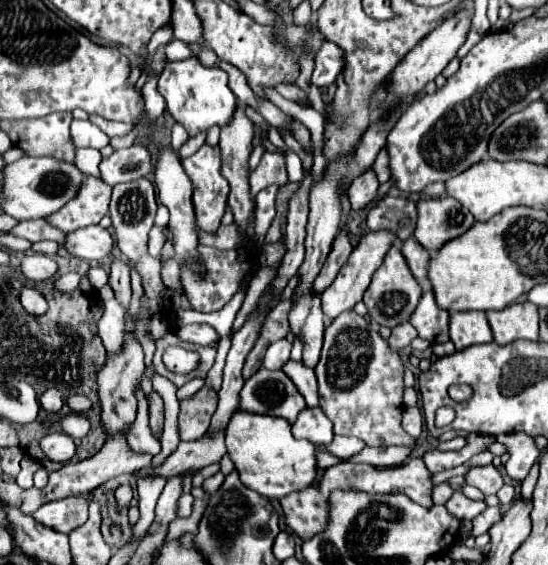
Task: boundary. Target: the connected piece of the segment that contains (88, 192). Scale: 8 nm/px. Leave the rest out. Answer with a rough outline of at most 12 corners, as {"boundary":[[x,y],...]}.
{"boundary":[[83,175],[75,199],[43,217],[65,233],[107,215],[111,187]]}

